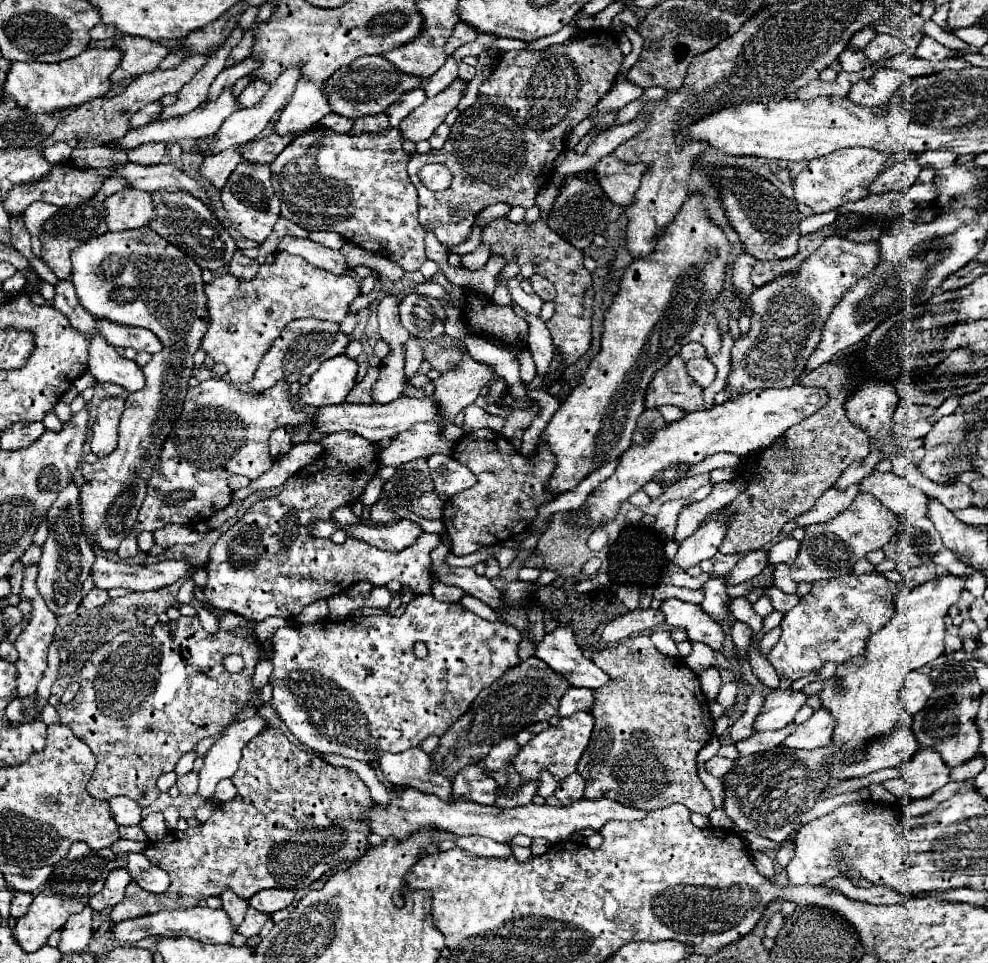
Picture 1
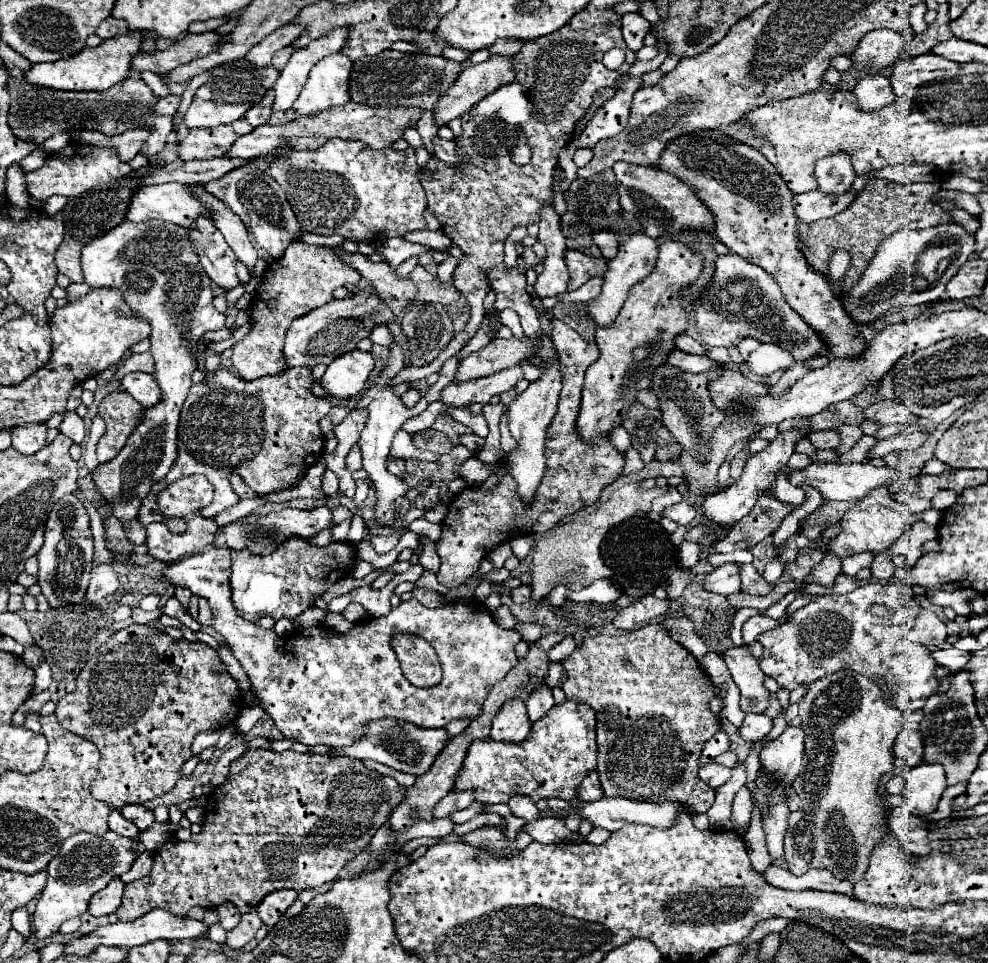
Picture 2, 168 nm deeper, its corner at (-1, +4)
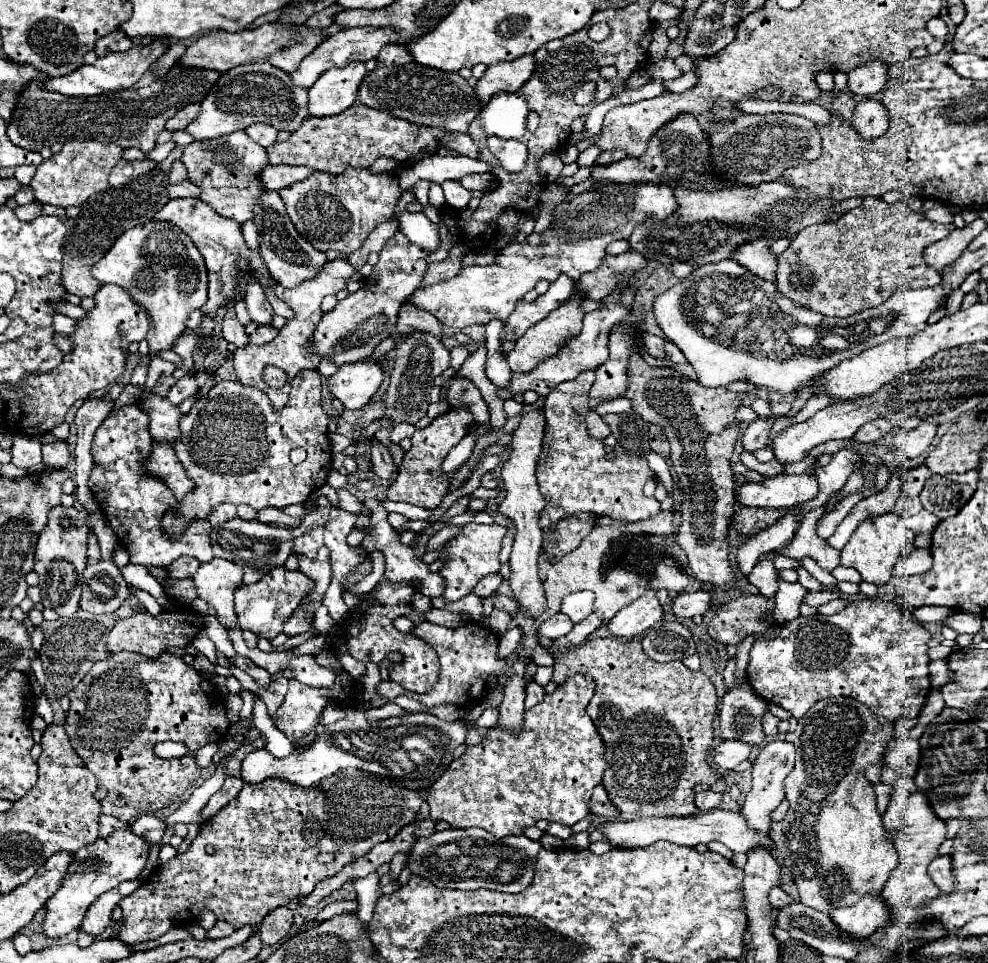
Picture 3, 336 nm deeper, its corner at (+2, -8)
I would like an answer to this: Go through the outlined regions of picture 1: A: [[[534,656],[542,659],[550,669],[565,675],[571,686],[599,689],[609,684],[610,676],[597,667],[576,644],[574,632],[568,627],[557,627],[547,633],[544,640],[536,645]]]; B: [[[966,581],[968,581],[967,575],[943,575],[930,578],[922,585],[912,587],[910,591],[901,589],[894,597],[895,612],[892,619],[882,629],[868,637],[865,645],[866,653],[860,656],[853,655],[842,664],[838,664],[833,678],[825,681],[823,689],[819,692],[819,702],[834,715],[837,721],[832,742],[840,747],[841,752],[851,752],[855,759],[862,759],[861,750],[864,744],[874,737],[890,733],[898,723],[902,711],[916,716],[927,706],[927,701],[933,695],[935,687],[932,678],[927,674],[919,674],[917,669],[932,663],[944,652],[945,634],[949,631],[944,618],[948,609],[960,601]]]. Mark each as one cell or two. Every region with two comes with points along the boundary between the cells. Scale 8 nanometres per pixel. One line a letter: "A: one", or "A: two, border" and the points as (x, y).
A: one
B: two, border (916, 670), (913, 669), (907, 674), (902, 686), (898, 690), (898, 699), (904, 710)

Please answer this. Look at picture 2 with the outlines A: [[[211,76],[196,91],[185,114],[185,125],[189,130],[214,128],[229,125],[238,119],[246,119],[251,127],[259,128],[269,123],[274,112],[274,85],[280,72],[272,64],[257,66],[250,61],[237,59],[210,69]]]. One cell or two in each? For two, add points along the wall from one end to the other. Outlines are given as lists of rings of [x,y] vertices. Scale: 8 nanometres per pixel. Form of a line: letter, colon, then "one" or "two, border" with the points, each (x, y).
A: two, border (273, 90), (271, 89), (254, 104), (243, 115), (244, 117)

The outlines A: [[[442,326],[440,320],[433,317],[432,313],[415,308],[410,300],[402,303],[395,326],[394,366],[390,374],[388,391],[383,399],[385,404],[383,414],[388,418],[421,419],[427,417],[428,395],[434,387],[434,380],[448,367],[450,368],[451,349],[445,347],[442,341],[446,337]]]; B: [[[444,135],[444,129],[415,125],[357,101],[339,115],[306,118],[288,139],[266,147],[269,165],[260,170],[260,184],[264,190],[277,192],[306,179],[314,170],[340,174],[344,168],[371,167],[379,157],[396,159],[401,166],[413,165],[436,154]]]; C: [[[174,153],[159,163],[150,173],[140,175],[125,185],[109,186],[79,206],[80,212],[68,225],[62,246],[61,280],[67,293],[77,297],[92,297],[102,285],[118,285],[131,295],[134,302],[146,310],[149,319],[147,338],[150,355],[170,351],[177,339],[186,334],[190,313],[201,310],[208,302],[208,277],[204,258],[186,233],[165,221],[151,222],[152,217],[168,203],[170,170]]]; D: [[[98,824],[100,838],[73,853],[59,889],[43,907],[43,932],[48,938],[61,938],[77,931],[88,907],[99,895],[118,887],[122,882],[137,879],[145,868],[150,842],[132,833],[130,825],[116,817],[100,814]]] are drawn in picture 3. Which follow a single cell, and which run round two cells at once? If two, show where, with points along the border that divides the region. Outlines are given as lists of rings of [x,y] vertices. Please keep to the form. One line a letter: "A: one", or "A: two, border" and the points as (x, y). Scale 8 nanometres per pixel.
A: two, border (396, 333), (408, 335), (414, 331), (423, 331), (441, 340)
B: two, border (269, 165), (283, 163), (305, 165), (313, 170)
C: two, border (150, 222), (135, 224), (125, 230), (90, 267), (90, 273), (100, 285)
D: two, border (129, 830), (115, 830), (109, 836), (100, 838)

